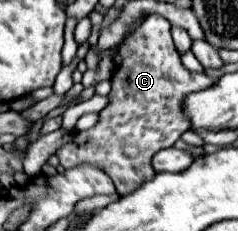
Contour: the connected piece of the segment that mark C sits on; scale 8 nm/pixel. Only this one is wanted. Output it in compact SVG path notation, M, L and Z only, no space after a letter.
M149 16L141 28L119 44L121 62L111 74L109 104L99 112L99 122L89 130L75 132L73 140L55 152L65 170L85 162L97 164L113 180L119 196L137 190L155 176L151 168L153 154L173 146L189 130L189 120L181 114L181 100L185 94L213 84L207 74L193 74L183 68L169 30L171 26L165 18Z

